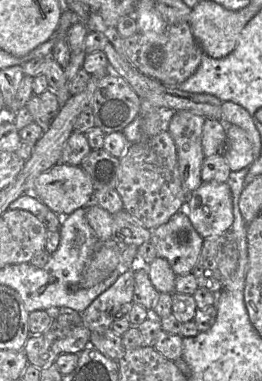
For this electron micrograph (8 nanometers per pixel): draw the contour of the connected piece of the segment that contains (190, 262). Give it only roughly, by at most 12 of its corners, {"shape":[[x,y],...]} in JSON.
{"shape":[[185,208],[151,230],[176,275],[191,273],[204,238]]}

